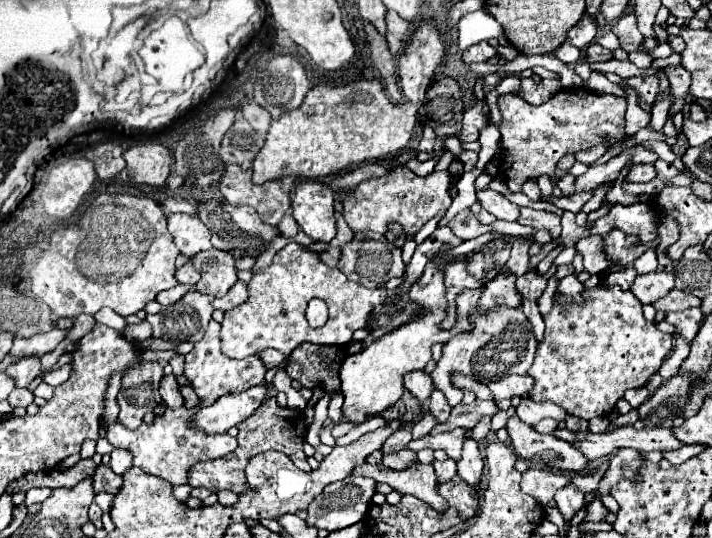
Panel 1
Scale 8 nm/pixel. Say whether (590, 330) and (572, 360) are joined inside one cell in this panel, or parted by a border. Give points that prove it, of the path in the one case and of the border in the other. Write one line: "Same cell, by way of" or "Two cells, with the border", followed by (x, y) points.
Same cell, by way of (581, 332)

